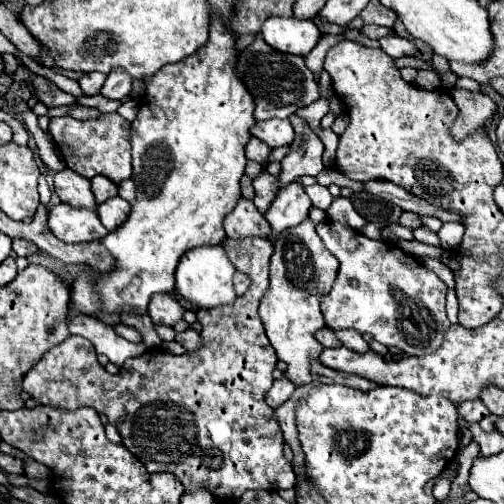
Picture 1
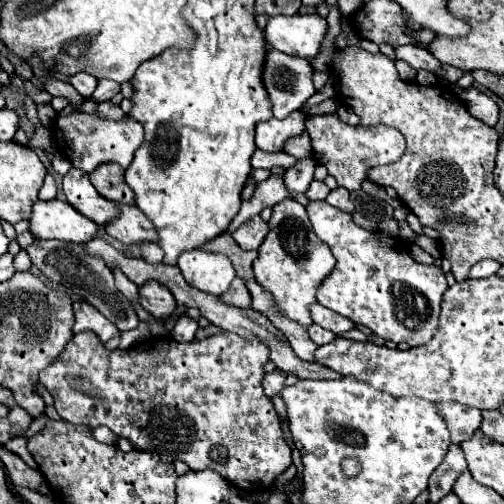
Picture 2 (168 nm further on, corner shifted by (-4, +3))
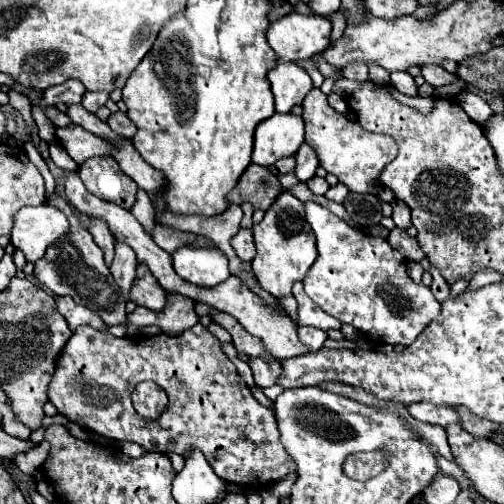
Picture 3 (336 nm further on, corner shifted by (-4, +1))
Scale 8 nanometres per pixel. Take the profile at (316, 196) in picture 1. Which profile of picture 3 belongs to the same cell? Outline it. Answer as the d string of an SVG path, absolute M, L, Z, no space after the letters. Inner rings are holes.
M316 175L316 177L312 177L306 185L308 185L308 189L310 189L312 193L316 193L316 195L324 195L324 193L328 191L328 187L330 187L330 185L328 185L328 181L326 181L326 179L322 179L322 177L318 177L318 175Z

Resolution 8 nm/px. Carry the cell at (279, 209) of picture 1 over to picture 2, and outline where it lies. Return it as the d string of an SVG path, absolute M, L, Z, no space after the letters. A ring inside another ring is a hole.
M300 159L294 167L290 167L284 175L284 183L286 183L286 189L290 193L298 193L298 195L304 195L314 179L314 159Z

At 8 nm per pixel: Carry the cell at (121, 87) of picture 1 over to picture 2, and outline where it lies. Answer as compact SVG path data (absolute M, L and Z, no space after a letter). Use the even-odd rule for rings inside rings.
M100 79L96 91L92 93L92 101L110 101L116 93L120 93L120 83L112 79Z

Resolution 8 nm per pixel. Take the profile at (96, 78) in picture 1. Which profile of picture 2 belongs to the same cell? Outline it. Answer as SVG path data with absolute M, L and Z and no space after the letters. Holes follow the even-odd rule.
M76 73L76 75L72 75L72 77L68 79L68 83L72 83L74 89L76 89L84 99L90 99L92 93L94 93L94 89L96 89L96 85L98 85L98 79L92 77L90 73Z

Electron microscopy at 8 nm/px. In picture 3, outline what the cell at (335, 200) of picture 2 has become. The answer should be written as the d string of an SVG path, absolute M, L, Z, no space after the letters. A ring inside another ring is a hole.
M338 183L338 185L330 187L330 191L326 193L326 197L332 199L332 201L336 201L336 203L342 203L346 199L346 195L348 195L348 187L344 183Z

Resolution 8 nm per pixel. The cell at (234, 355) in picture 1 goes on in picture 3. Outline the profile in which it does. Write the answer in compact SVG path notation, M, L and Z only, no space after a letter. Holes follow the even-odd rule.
M200 323L174 337L158 333L152 337L134 335L122 339L106 335L104 331L98 331L94 327L78 327L64 347L64 353L48 387L48 397L56 405L60 415L68 417L72 423L78 423L88 431L110 437L114 441L132 441L146 451L172 451L182 457L186 457L192 449L200 449L220 479L246 485L250 489L262 489L264 485L276 483L288 473L296 471L294 459L284 451L280 443L274 411L260 405L252 397L248 385L236 373L236 367L220 349L218 339ZM148 379L166 389L170 401L164 415L152 423L136 415L130 399L136 385Z

